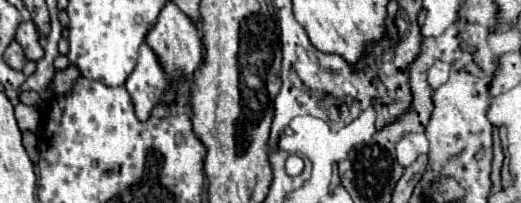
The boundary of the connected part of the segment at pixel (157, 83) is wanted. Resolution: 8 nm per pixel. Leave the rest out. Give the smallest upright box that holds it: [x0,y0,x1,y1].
[125,43,173,121]

